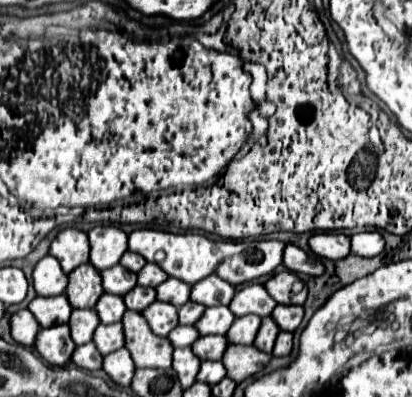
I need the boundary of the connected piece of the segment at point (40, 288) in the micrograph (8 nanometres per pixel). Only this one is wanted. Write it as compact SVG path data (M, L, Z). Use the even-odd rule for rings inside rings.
M51 255L43 257L33 271L33 287L37 295L41 297L53 297L53 295L63 295L67 289L69 277L63 273L59 261Z

